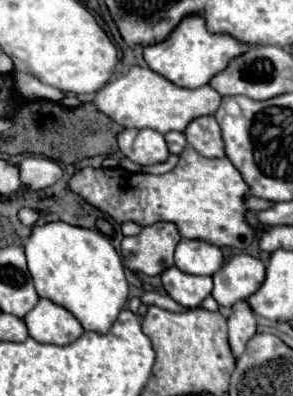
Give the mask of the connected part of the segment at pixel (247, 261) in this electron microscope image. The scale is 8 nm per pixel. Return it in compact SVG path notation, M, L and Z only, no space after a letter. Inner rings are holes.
M239 254L233 256L215 276L213 276L213 292L211 296L217 300L219 306L233 306L237 300L245 300L247 296L251 296L263 282L265 278L265 264L253 256L247 254Z

